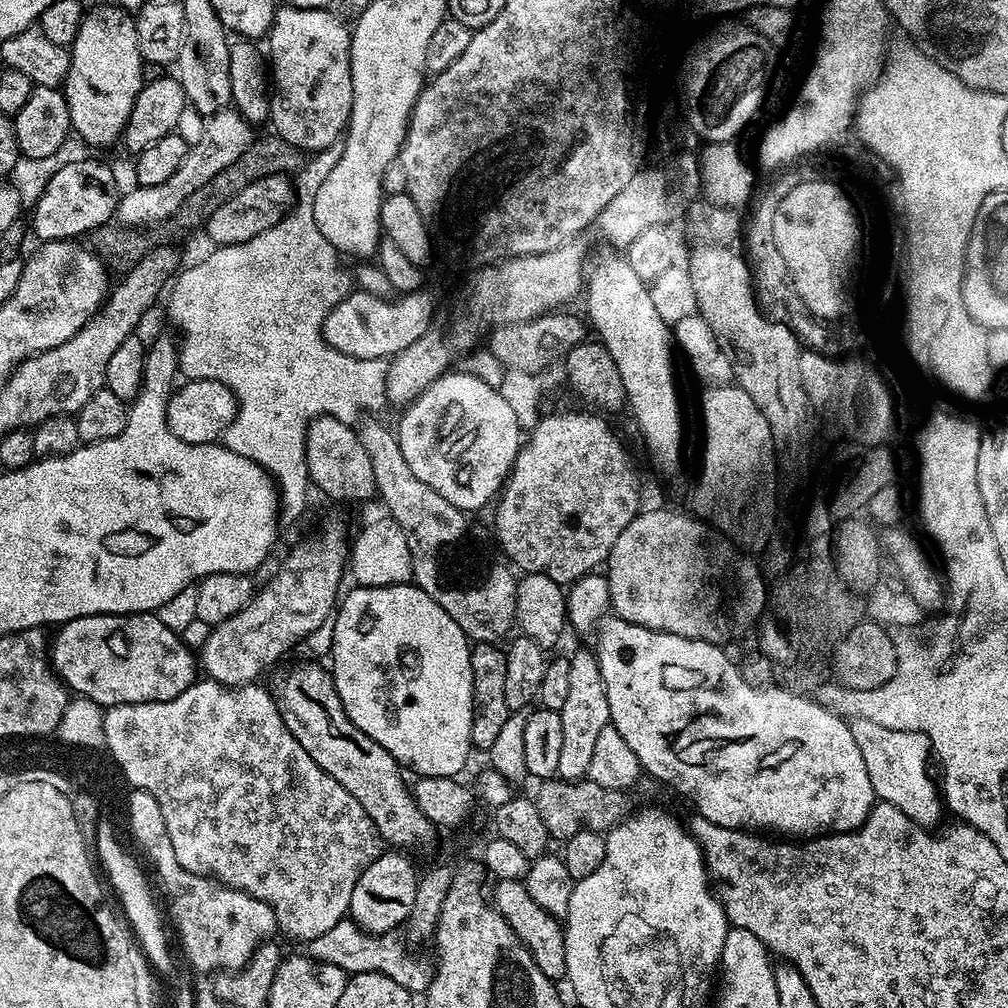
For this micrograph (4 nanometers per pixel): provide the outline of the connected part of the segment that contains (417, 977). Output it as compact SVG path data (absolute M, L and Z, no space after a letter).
M345 918L338 922L338 926L334 926L334 930L326 930L326 934L318 934L318 938L307 941L306 952L313 960L333 964L343 972L381 972L386 978L394 978L394 982L398 982L398 986L408 992L427 993L432 981L433 965L415 956L412 953L415 951L398 937L396 932L363 932L352 919Z

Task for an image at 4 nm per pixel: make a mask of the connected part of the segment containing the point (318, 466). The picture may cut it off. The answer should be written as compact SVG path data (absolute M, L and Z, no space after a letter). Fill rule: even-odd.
M319 416L308 426L306 442L306 466L313 489L325 492L332 500L349 500L356 504L377 495L374 482L374 466L370 454L362 446L359 435L349 425L333 416Z

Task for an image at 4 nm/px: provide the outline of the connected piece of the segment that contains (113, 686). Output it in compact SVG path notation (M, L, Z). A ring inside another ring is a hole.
M150 612L79 616L59 625L57 632L60 633L50 640L50 663L56 675L77 697L92 699L98 705L166 702L178 698L182 690L195 684L198 679L198 660L193 649L191 652L174 630L164 626Z

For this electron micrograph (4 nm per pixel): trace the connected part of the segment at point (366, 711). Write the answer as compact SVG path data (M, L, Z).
M412 582L386 585L382 588L356 586L353 589L353 592L348 597L345 595L339 601L338 607L335 609L334 642L330 653L332 681L336 687L338 698L350 718L350 722L354 722L354 726L358 726L358 730L362 730L362 734L374 738L374 742L378 742L378 746L382 746L387 750L394 757L397 764L405 769L413 768L417 777L459 777L461 775L459 772L463 770L464 763L468 760L468 752L471 753L473 751L472 739L470 738L470 726L472 725L470 654L472 653L472 648L470 647L468 635L464 633L462 626L458 626L458 622L454 622L454 618L450 618L450 614L446 614L446 610L442 610L442 606L438 606L438 602L434 602L434 598L430 598L430 594L426 594Z

